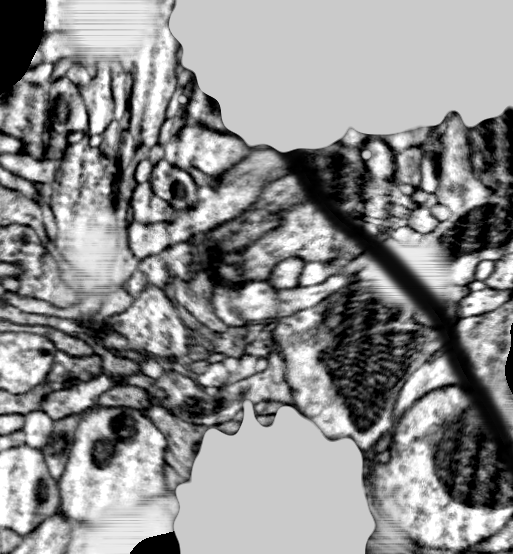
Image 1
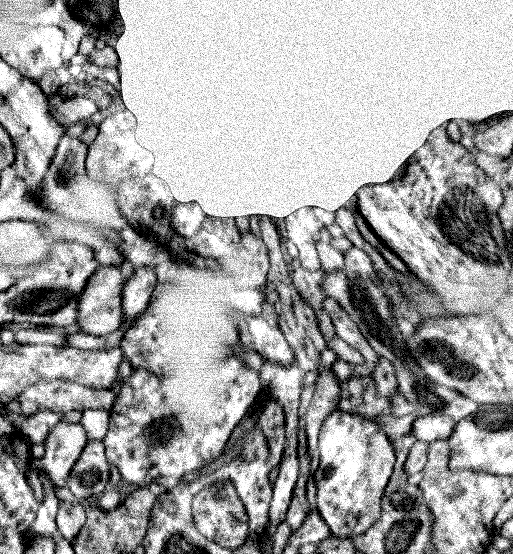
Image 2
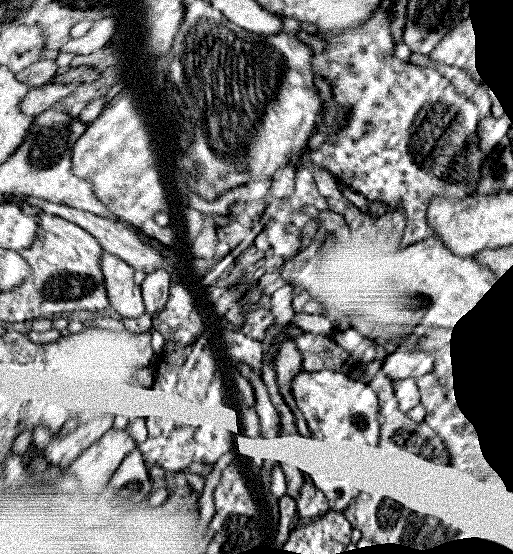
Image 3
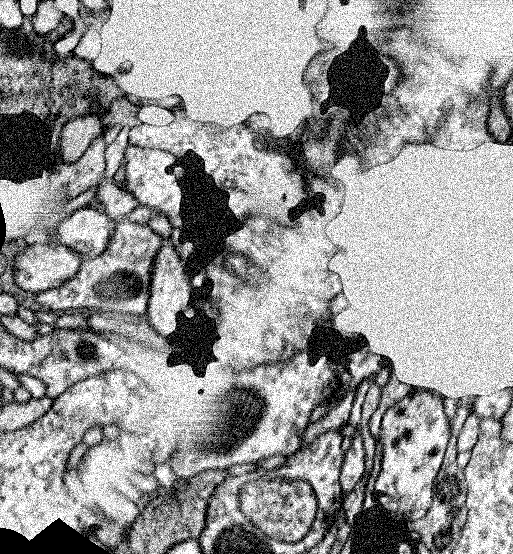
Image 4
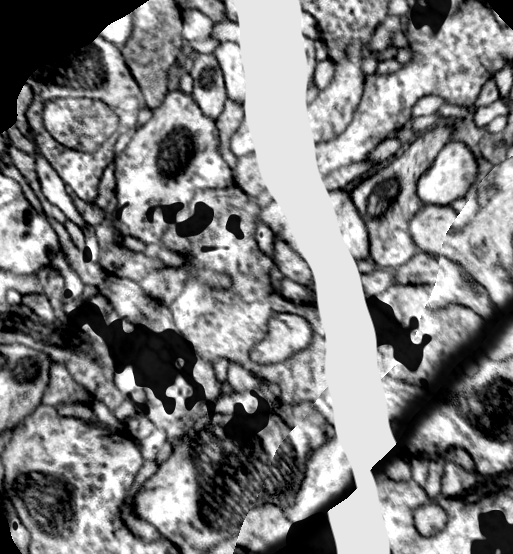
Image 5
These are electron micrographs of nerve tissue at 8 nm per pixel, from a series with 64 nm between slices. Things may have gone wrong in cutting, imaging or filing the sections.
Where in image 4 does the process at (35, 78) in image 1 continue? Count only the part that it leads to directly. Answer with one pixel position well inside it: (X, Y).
(119, 509)

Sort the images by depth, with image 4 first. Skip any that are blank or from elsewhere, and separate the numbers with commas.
4, 5, 2, 3, 1

